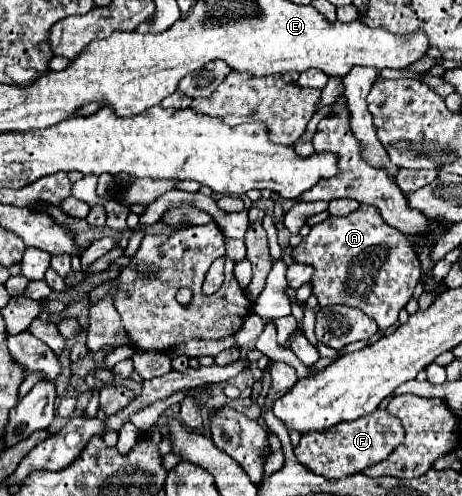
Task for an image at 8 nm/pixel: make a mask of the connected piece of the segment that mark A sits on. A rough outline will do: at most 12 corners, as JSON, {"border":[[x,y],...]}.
{"border":[[374,206],[330,216],[292,248],[320,306],[398,320],[414,246]]}

